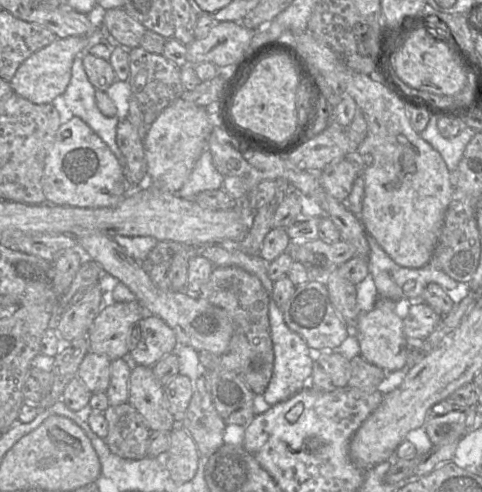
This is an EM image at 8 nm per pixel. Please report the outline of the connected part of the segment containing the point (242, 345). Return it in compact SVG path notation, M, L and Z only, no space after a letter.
M214 267L198 296L222 308L233 324L233 334L226 353L217 355L206 351L198 352L206 373L213 370L233 371L245 381L255 395L263 395L273 375L274 350L270 335L268 295L262 283L255 275L239 267Z

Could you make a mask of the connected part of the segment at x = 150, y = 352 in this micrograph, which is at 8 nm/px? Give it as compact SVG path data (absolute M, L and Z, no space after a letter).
M145 314L128 335L128 355L135 365L152 367L179 346L173 329L161 318Z

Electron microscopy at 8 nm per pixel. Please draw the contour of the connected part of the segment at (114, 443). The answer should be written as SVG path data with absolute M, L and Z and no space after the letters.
M129 402L109 406L104 417L108 423L108 434L104 442L113 454L128 460L148 457L151 430Z

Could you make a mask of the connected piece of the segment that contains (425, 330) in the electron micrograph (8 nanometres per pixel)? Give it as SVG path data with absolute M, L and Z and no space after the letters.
M427 303L411 305L403 319L403 332L408 341L422 341L434 330L442 316Z

